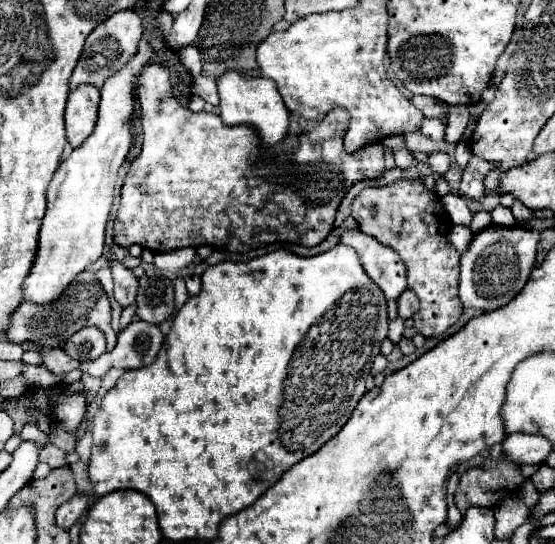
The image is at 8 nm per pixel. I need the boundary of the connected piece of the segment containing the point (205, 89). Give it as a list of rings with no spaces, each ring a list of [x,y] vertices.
[[[197,76],[195,82],[193,82],[193,88],[191,88],[191,90],[193,90],[193,94],[205,98],[209,104],[213,104],[213,106],[219,104],[217,84],[215,84],[215,80],[211,80],[211,78],[207,78],[207,76]]]

